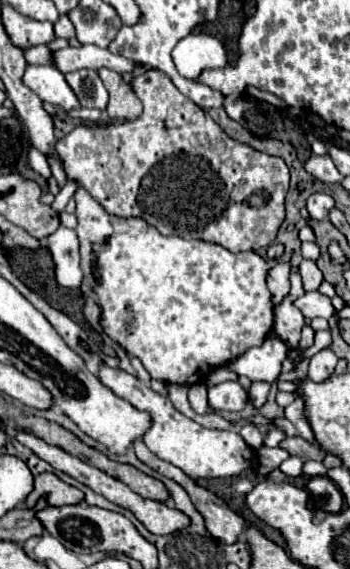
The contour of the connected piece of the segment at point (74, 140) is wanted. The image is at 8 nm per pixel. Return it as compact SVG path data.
M147 69L133 75L129 85L143 103L139 119L115 121L105 127L77 125L57 141L57 153L63 159L67 179L79 181L107 213L117 217L139 217L161 235L217 243L231 253L257 251L271 245L285 219L283 203L289 189L287 163L281 157L255 151L231 139L207 111L179 93L173 81L165 73L159 73L159 69Z

